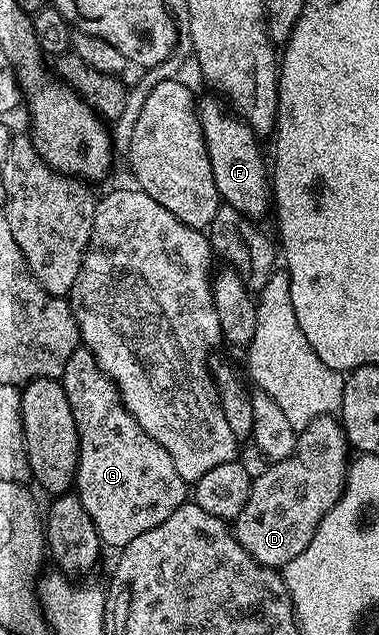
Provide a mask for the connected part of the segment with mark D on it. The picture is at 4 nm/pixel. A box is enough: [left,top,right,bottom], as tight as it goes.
[235,416,351,567]

